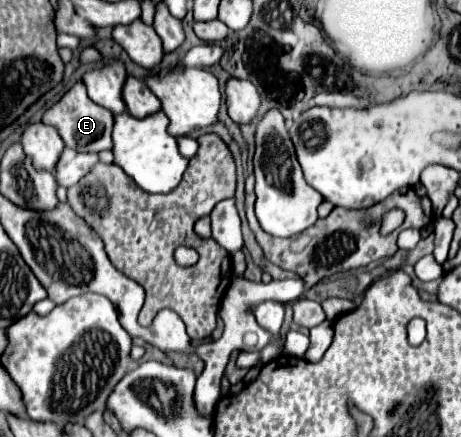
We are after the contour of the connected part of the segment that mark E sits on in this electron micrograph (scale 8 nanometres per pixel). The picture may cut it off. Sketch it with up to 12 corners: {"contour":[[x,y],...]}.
{"contour":[[76,81],[42,121],[66,147],[112,149],[110,109]]}

